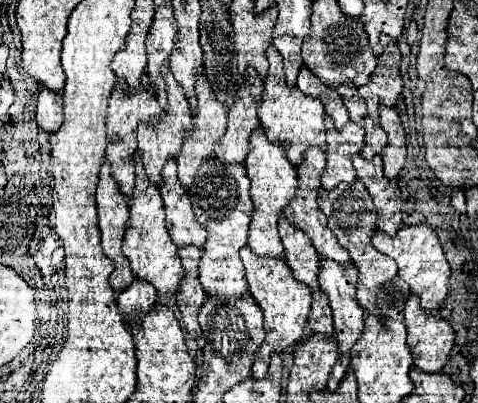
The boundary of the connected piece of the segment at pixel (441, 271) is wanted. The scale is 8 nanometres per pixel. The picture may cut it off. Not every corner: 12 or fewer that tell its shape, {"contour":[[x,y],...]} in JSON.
{"contour":[[404,225],[372,245],[392,257],[398,275],[438,313],[450,265],[436,231]]}

